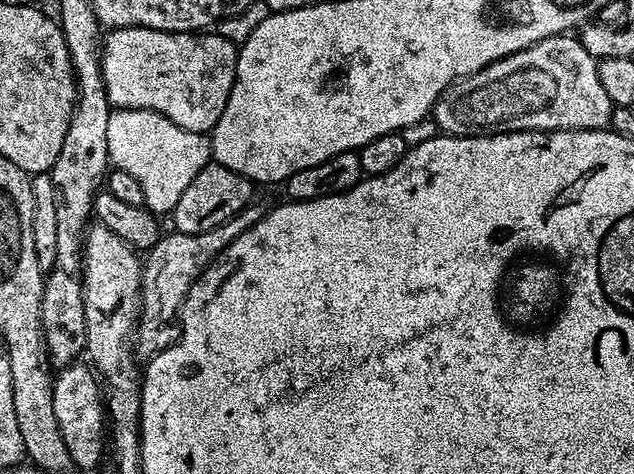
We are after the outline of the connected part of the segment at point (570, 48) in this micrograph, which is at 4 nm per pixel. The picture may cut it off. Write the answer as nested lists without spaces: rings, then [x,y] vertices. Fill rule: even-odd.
[[[565,34],[562,36],[551,36],[550,38],[546,38],[542,42],[538,42],[534,46],[530,46],[529,48],[523,48],[522,50],[518,50],[514,54],[510,54],[506,58],[502,58],[501,60],[493,60],[490,66],[486,66],[482,70],[478,70],[473,76],[466,76],[456,81],[455,84],[451,84],[446,91],[438,98],[438,102],[433,106],[432,111],[430,113],[431,119],[435,121],[437,128],[441,133],[447,134],[449,136],[482,136],[485,134],[491,134],[493,132],[557,132],[558,130],[594,130],[595,128],[608,128],[612,122],[612,109],[613,105],[610,102],[610,98],[606,98],[606,90],[602,86],[602,82],[598,82],[598,70],[596,69],[596,61],[597,57],[593,55],[591,51],[579,39],[575,40],[575,35]]]

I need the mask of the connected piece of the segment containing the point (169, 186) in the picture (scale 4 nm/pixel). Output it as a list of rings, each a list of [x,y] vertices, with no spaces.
[[[112,110],[106,142],[109,161],[115,167],[126,170],[126,174],[138,178],[144,204],[149,212],[157,214],[171,213],[178,198],[182,198],[186,186],[198,178],[198,170],[202,170],[212,160],[212,145],[205,133],[182,130],[182,126],[170,122],[170,118],[150,110]]]

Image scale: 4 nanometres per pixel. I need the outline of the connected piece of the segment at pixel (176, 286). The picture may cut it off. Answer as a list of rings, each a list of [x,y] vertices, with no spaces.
[[[249,204],[232,220],[214,226],[214,230],[202,230],[202,234],[165,231],[160,241],[143,253],[140,269],[140,318],[136,321],[134,337],[134,351],[141,361],[151,360],[176,343],[180,307],[184,305],[190,286],[194,286],[205,268],[228,249],[238,234],[250,230],[250,226],[260,221],[262,208],[258,204]]]

